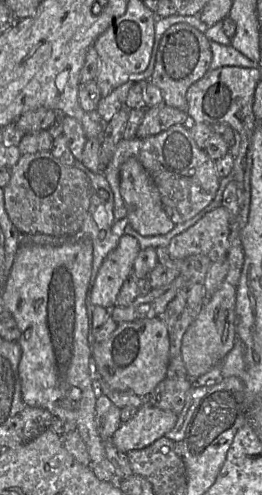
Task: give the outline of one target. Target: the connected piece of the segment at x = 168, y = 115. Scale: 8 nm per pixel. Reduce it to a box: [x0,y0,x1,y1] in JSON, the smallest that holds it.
[136,103,189,139]

